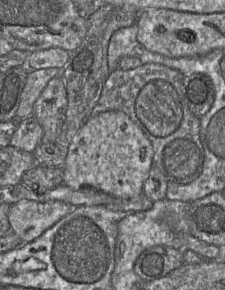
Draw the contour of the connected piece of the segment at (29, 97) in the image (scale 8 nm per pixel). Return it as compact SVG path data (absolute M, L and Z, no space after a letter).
M58 68L28 71L21 101L16 112L16 120L23 120L33 115L35 101L51 79L61 76L61 71Z

